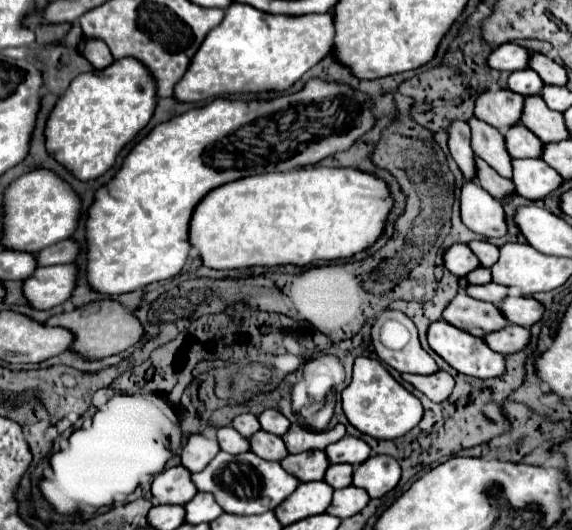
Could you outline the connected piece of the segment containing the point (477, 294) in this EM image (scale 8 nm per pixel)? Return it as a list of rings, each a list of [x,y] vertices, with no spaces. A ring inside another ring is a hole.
[[[486,283],[486,285],[468,285],[464,289],[464,293],[470,295],[472,299],[480,299],[480,301],[486,301],[486,303],[500,305],[502,299],[506,297],[508,289],[498,285],[498,283]]]

